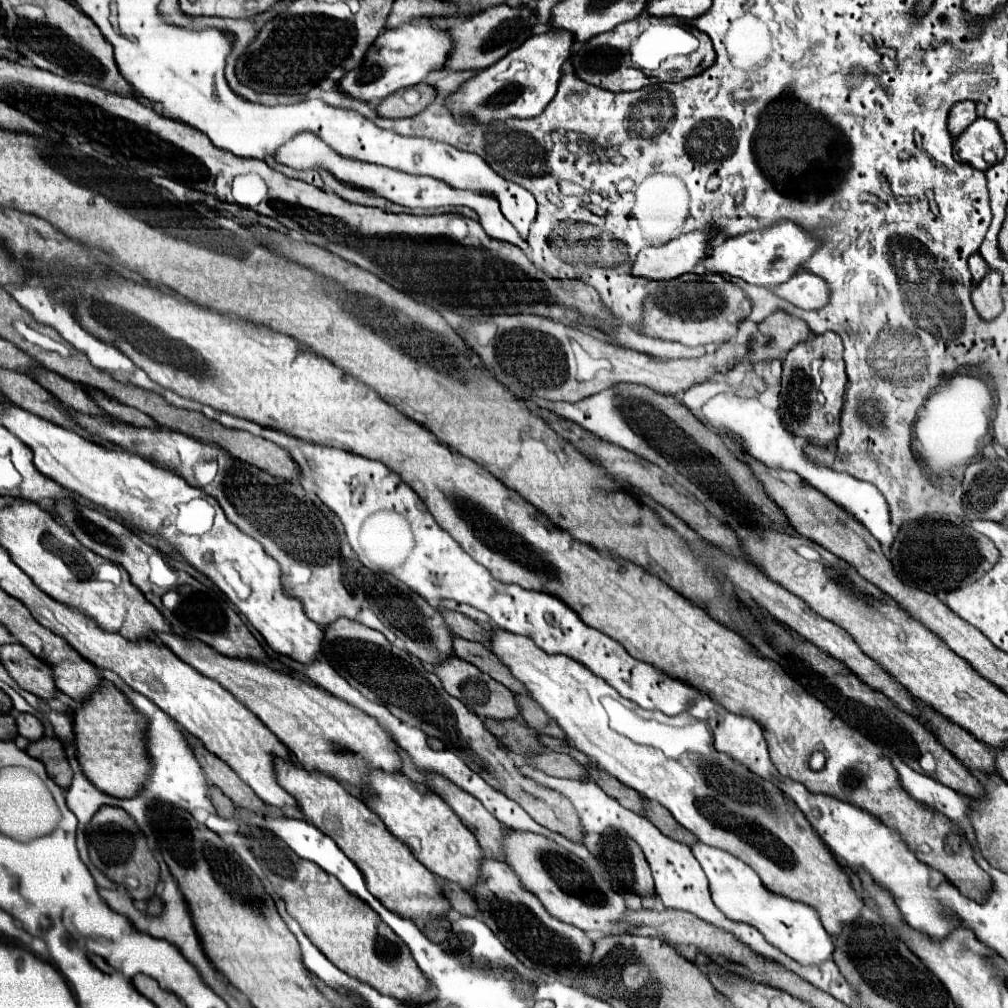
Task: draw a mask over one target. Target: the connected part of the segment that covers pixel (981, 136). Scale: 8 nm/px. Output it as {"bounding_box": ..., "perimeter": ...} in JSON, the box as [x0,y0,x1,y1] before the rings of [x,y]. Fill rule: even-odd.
{"bounding_box":[955,117,1005,171],"perimeter":[[[977,117],[957,139],[955,153],[961,163],[973,165],[979,171],[985,171],[991,163],[999,163],[1005,155],[1005,143],[1001,141],[1001,133],[993,121],[985,117]],[[991,151],[993,161],[985,161],[983,153]]]}

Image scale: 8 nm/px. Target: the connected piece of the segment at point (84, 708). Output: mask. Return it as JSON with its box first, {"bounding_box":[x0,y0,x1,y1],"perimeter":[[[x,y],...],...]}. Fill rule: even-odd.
{"bounding_box":[75,681,151,799],"perimeter":[[[105,681],[103,687],[99,687],[99,691],[75,711],[77,759],[89,781],[107,795],[131,799],[145,787],[151,771],[147,757],[147,723],[149,719],[143,713],[137,713],[125,693],[109,681]]]}

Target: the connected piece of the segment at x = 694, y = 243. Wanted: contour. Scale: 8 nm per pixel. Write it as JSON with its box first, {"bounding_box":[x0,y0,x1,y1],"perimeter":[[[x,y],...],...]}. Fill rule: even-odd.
{"bounding_box":[633,227,715,281],"perimeter":[[[707,227],[703,231],[681,235],[661,247],[645,247],[637,253],[637,259],[633,263],[633,277],[669,281],[683,273],[691,273],[699,259],[705,257],[707,237],[711,233],[715,233],[715,229]]]}

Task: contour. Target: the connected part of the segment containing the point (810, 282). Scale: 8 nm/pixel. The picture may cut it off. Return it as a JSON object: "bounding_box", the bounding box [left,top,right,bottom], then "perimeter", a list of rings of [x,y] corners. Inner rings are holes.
{"bounding_box":[771,271,829,309],"perimeter":[[[797,271],[791,279],[771,291],[799,309],[821,309],[821,305],[829,301],[829,287],[825,285],[825,281],[805,271]]]}

